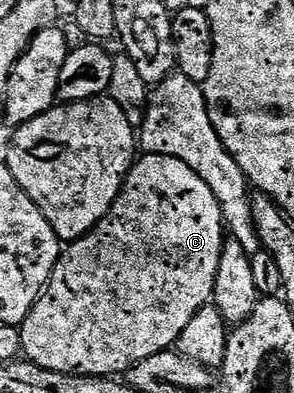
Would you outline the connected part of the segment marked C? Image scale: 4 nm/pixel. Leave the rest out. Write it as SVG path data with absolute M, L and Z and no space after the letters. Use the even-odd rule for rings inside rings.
M144 154L137 157L132 163L132 169L124 177L124 185L120 187L120 194L108 210L107 216L91 232L83 234L78 241L71 243L61 253L43 294L26 316L26 320L20 323L18 329L23 357L42 369L58 373L120 376L134 364L146 360L146 356L154 356L163 350L173 349L178 336L182 334L182 328L186 328L186 324L190 324L196 313L212 301L214 276L218 276L218 260L222 256L225 241L226 227L222 208L214 192L210 192L206 182L196 172L174 156Z

